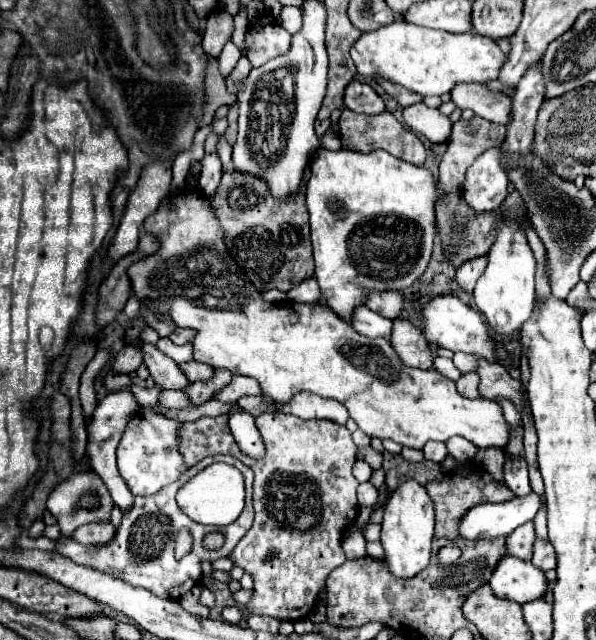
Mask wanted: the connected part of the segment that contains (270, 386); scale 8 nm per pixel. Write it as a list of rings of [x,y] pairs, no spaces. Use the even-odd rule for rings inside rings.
[[[184,191],[184,195],[178,193],[178,195],[172,197],[170,201],[164,201],[164,203],[162,203],[162,205],[144,221],[144,229],[150,231],[150,233],[154,233],[156,237],[160,237],[160,245],[162,245],[162,247],[160,247],[152,257],[134,263],[134,265],[128,269],[128,275],[130,275],[130,281],[132,281],[132,291],[134,291],[140,299],[148,297],[148,299],[152,299],[152,301],[160,301],[160,303],[158,303],[158,311],[160,311],[160,313],[168,313],[168,315],[172,317],[172,321],[174,321],[178,327],[192,327],[192,329],[198,331],[198,335],[196,335],[196,339],[194,339],[194,361],[212,365],[214,369],[226,369],[226,371],[230,371],[232,375],[246,375],[246,377],[256,379],[256,381],[260,383],[262,393],[264,393],[268,399],[272,399],[274,403],[288,403],[296,393],[302,393],[302,391],[320,395],[320,397],[324,397],[324,399],[336,399],[336,401],[340,401],[340,403],[348,409],[350,417],[358,423],[358,427],[360,427],[366,435],[370,435],[370,437],[380,437],[380,439],[386,439],[386,437],[388,437],[388,439],[392,439],[392,441],[402,443],[404,447],[422,449],[422,447],[426,445],[426,441],[430,441],[430,439],[434,439],[434,441],[448,441],[448,439],[454,437],[454,435],[462,435],[462,437],[466,437],[468,441],[472,441],[476,447],[482,447],[482,449],[486,449],[486,447],[506,447],[510,427],[508,427],[508,423],[506,423],[506,419],[504,419],[502,409],[500,409],[498,403],[486,401],[486,399],[482,399],[482,397],[480,397],[480,399],[466,399],[466,397],[462,397],[462,395],[456,391],[454,381],[450,381],[446,375],[438,373],[434,367],[424,371],[424,369],[410,369],[410,367],[402,365],[400,357],[396,355],[396,351],[392,349],[392,345],[390,345],[388,339],[382,339],[382,337],[370,339],[370,337],[364,337],[364,335],[356,333],[356,331],[352,329],[352,325],[350,325],[346,319],[334,315],[326,305],[312,305],[312,303],[284,303],[284,305],[278,305],[278,303],[266,303],[266,301],[262,299],[260,291],[246,279],[246,275],[240,271],[240,267],[234,263],[234,259],[226,253],[226,245],[224,245],[224,239],[222,239],[222,229],[220,229],[216,217],[214,217],[214,213],[212,213],[208,201],[202,197],[200,191]]]

